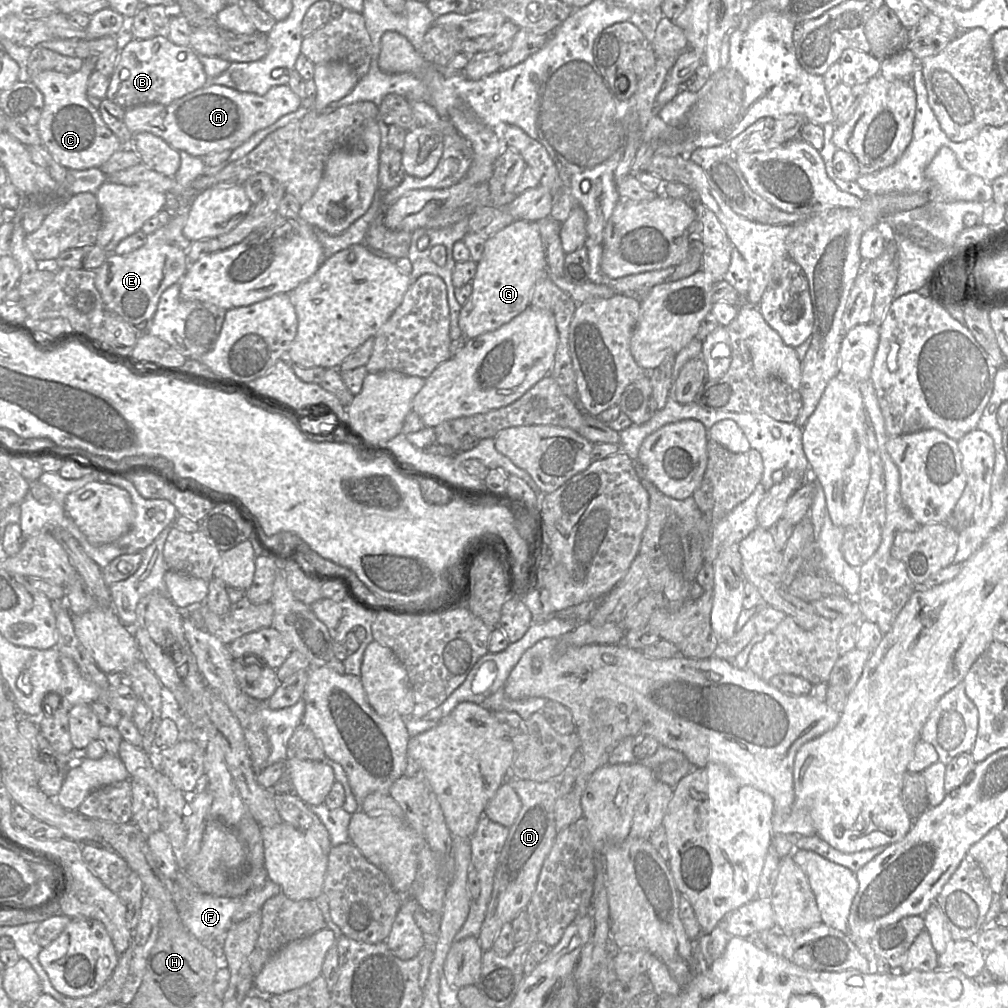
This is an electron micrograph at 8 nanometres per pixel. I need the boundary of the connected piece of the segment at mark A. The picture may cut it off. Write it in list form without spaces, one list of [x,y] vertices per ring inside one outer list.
[[[288,84],[274,86],[263,96],[226,86],[206,85],[166,106],[142,105],[125,109],[124,121],[133,135],[149,132],[161,137],[178,151],[203,158],[211,153],[236,149],[253,134],[295,112],[300,106],[301,98],[294,94]]]

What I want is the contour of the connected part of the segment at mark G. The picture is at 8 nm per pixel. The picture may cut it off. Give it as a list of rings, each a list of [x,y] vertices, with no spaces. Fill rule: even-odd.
[[[514,220],[490,236],[477,263],[472,294],[460,310],[458,323],[462,335],[473,339],[510,322],[531,305],[536,282],[547,276],[547,248],[542,242],[536,221]]]

